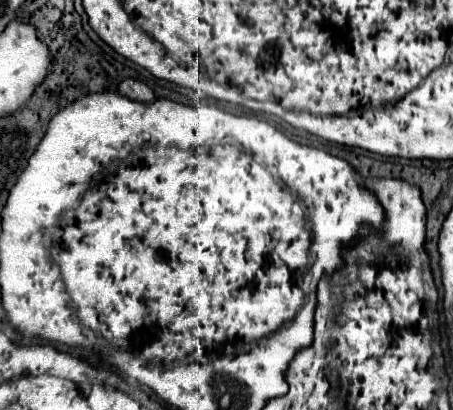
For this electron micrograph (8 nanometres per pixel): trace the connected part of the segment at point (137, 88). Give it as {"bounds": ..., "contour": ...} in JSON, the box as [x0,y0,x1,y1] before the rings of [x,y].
{"bounds":[118,78,154,102],"contour":[[[126,78],[126,80],[122,80],[122,82],[118,84],[118,90],[120,90],[124,96],[128,96],[130,100],[138,100],[138,102],[150,102],[150,100],[154,100],[154,92],[152,92],[144,82],[140,82],[140,80],[136,80],[136,78]]]}

